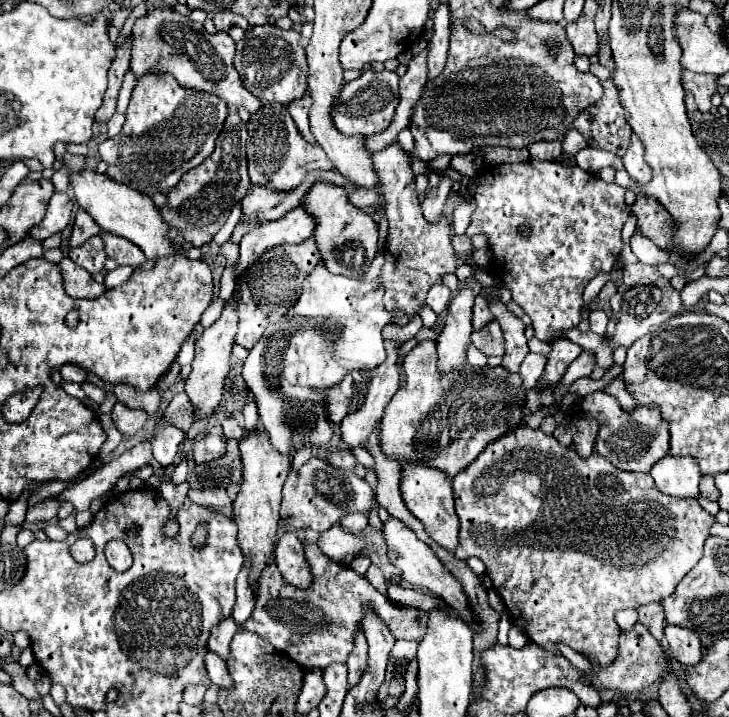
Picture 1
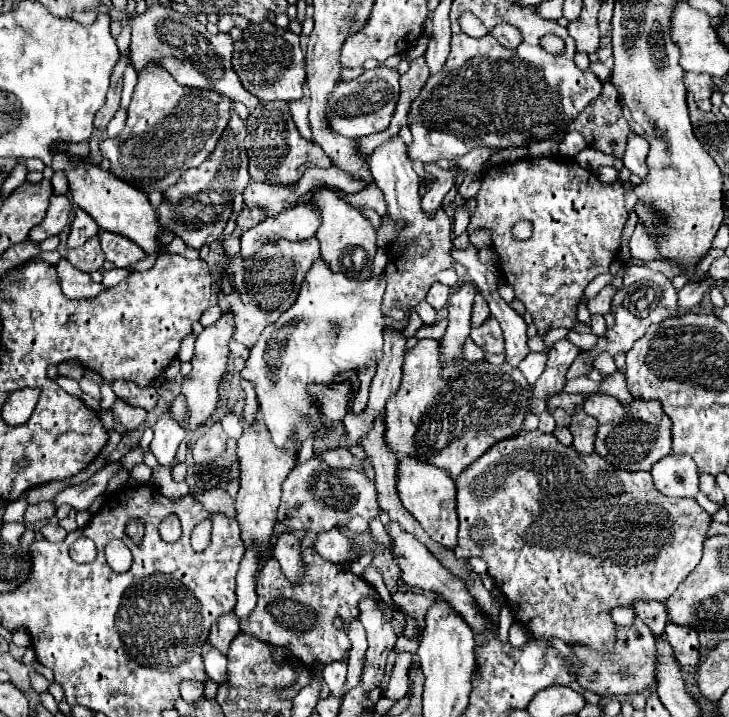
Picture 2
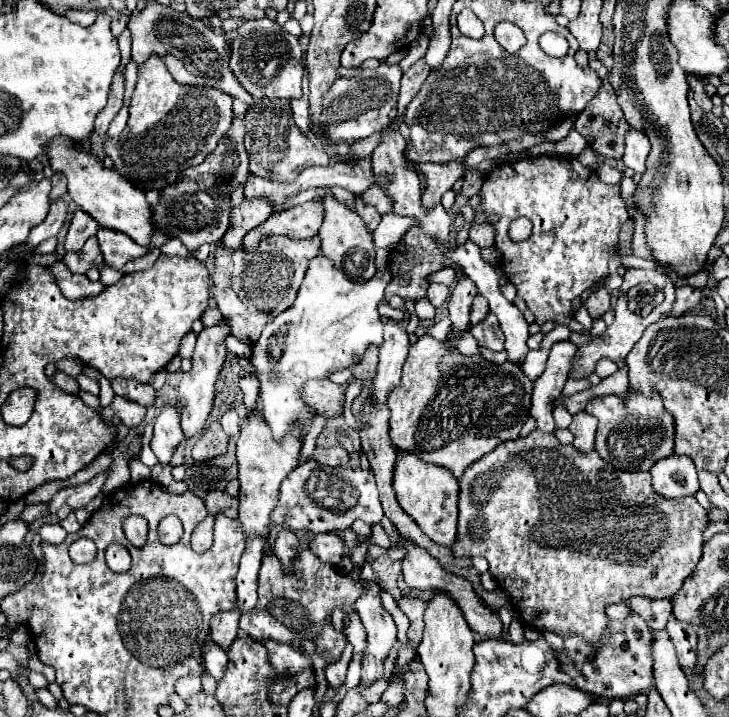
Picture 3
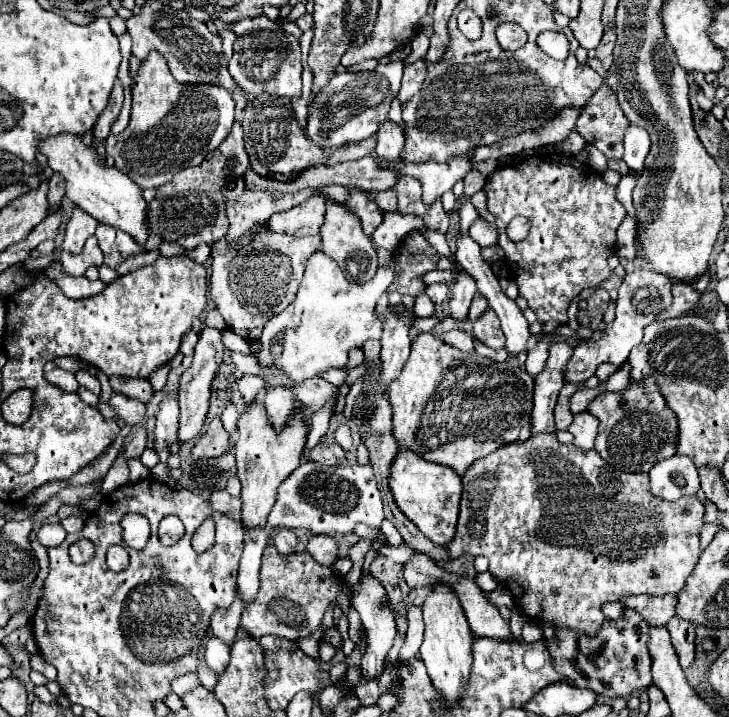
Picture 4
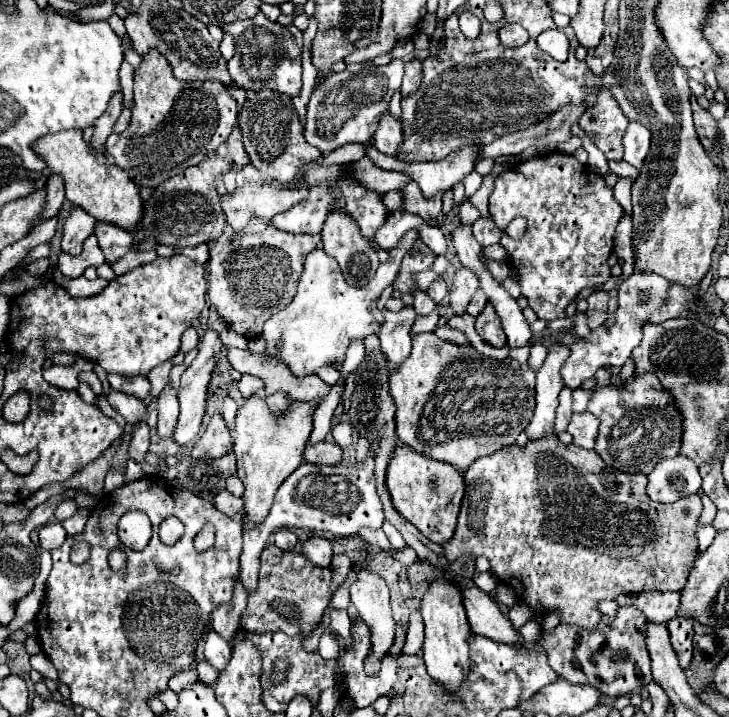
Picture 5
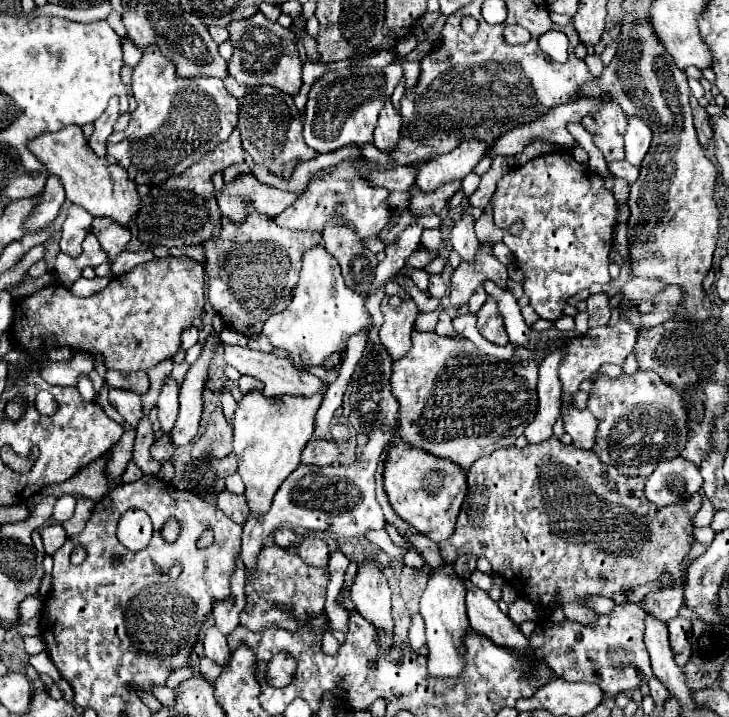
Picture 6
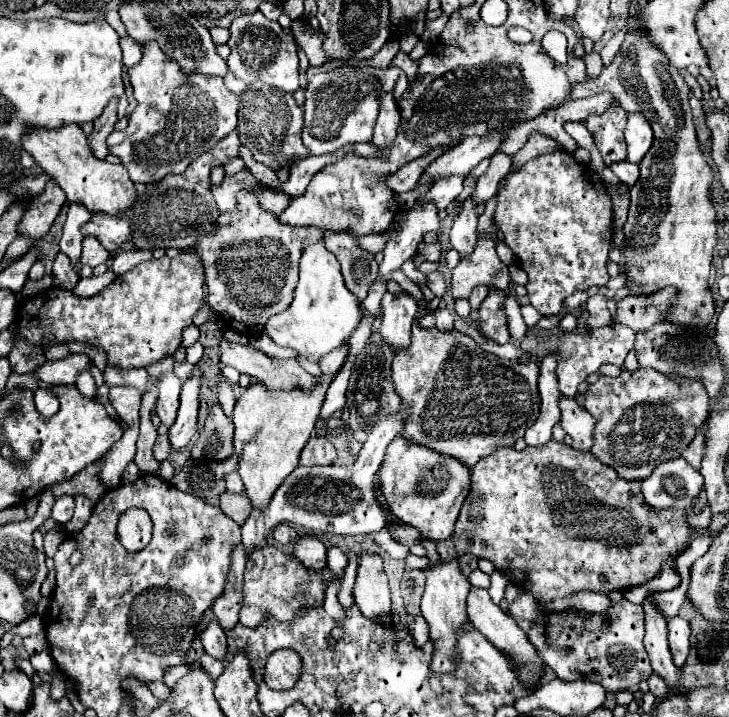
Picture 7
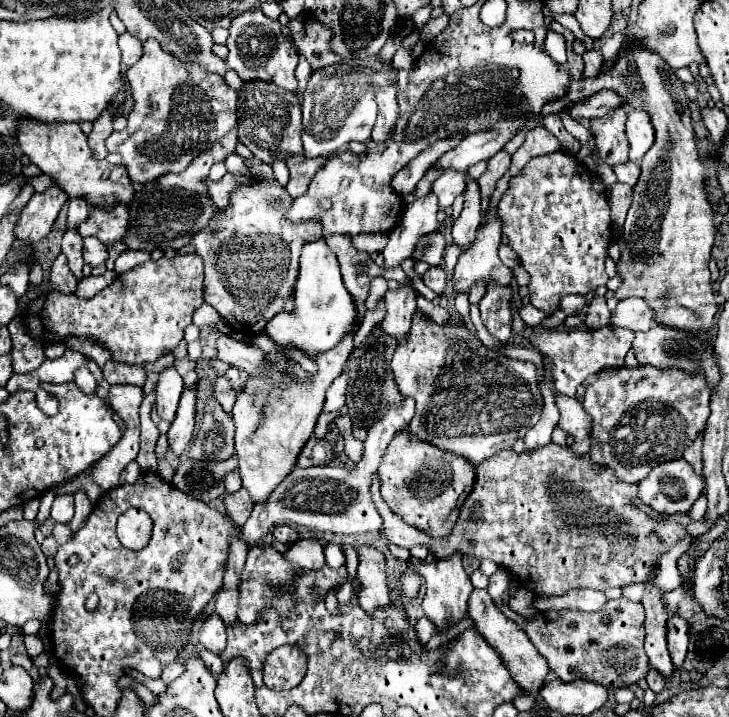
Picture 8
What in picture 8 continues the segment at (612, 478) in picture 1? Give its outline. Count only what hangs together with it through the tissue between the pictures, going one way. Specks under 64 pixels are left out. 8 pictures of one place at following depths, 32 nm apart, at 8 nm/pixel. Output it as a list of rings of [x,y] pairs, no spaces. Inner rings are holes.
[[[548,444],[540,452],[516,454],[512,450],[498,452],[492,460],[476,466],[476,484],[472,494],[460,508],[460,516],[452,532],[444,538],[430,538],[424,532],[404,524],[392,514],[388,504],[380,496],[380,482],[374,474],[370,480],[370,494],[382,516],[382,532],[388,540],[402,548],[416,544],[430,548],[436,558],[446,558],[454,550],[472,554],[478,560],[492,560],[510,570],[520,586],[530,588],[542,596],[562,596],[572,588],[598,588],[598,586],[628,586],[632,582],[644,582],[652,572],[652,560],[660,560],[678,540],[686,536],[684,526],[674,522],[656,522],[642,510],[630,506],[630,498],[636,496],[634,484],[624,484],[612,476],[612,470],[598,472],[598,466],[590,462],[590,456],[578,458],[570,448]]]

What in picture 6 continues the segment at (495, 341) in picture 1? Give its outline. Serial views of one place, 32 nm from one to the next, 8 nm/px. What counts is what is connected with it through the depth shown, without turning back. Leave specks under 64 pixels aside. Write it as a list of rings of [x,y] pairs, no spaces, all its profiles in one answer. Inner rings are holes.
[[[488,296],[488,300],[484,302],[484,306],[480,308],[480,312],[476,314],[478,318],[478,332],[494,342],[494,344],[508,344],[508,334],[506,334],[506,328],[504,328],[504,320],[502,320],[502,314],[498,310],[498,304],[496,304],[496,298]]]

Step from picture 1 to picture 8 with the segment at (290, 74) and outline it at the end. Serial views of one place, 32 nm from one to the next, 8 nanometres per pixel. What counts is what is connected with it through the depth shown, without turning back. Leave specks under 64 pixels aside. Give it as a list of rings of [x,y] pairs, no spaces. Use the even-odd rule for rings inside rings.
[[[260,8],[246,10],[232,20],[226,46],[228,46],[226,66],[236,70],[242,80],[264,80],[290,92],[296,92],[298,80],[294,76],[294,70],[298,66],[298,56],[290,32],[278,20],[266,18]]]

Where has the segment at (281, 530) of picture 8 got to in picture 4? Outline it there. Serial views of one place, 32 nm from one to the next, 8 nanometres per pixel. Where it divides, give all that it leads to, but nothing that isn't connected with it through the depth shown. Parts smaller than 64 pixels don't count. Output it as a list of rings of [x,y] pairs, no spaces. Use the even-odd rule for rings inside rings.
[[[282,528],[282,530],[274,536],[274,546],[278,548],[278,552],[284,552],[284,554],[294,552],[294,550],[296,550],[296,544],[298,544],[296,534],[294,534],[292,530],[288,530],[288,528]]]

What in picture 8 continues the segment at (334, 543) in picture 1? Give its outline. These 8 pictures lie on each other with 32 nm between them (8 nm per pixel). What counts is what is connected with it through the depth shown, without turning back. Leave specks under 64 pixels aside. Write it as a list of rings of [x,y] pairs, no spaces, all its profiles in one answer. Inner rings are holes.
[[[314,538],[296,540],[282,552],[282,556],[284,556],[284,560],[288,560],[290,564],[294,564],[302,570],[316,570],[316,568],[322,568],[322,564],[324,564],[322,544]]]

